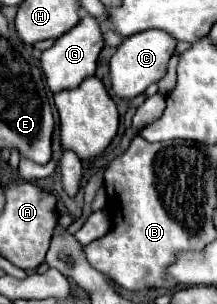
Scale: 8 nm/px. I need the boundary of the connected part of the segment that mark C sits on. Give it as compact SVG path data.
M145 30L143 34L125 38L111 58L113 92L121 98L135 98L143 94L151 84L157 84L167 74L167 64L175 52L175 46L175 38L171 38L171 34L163 34L163 30Z

